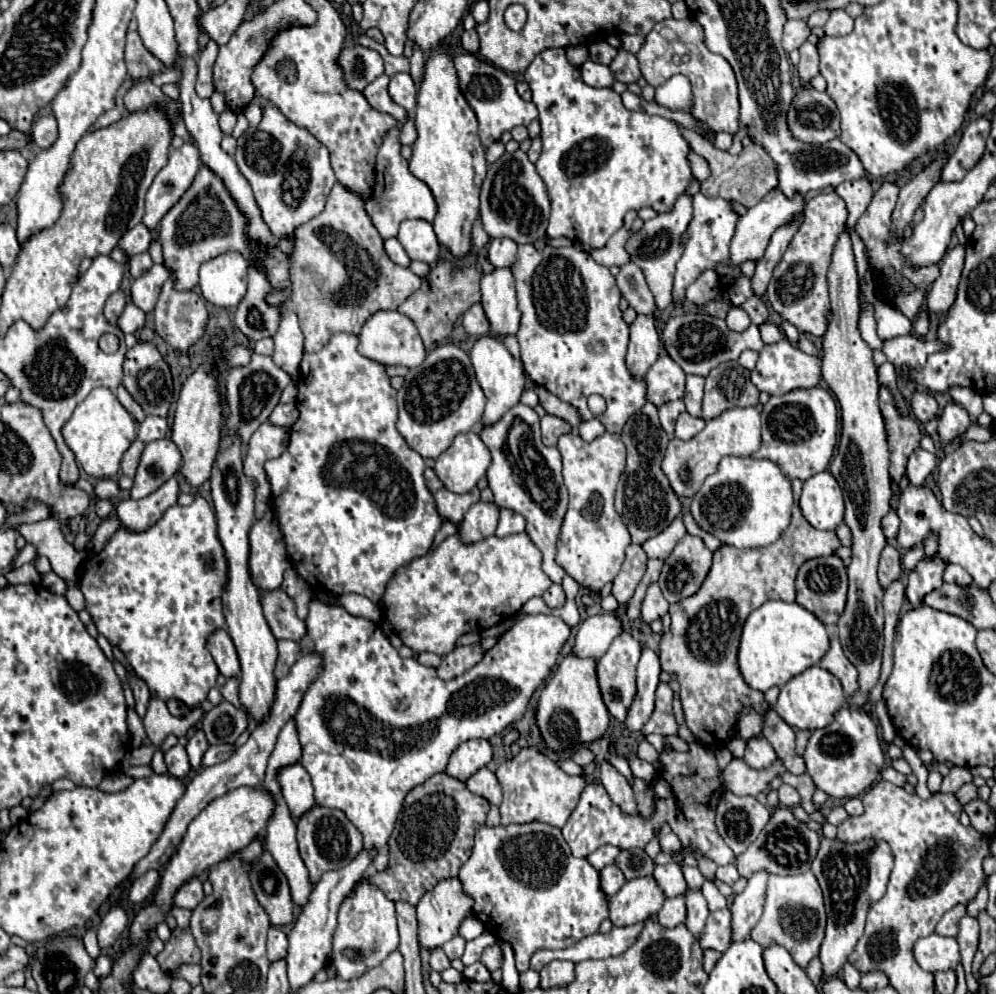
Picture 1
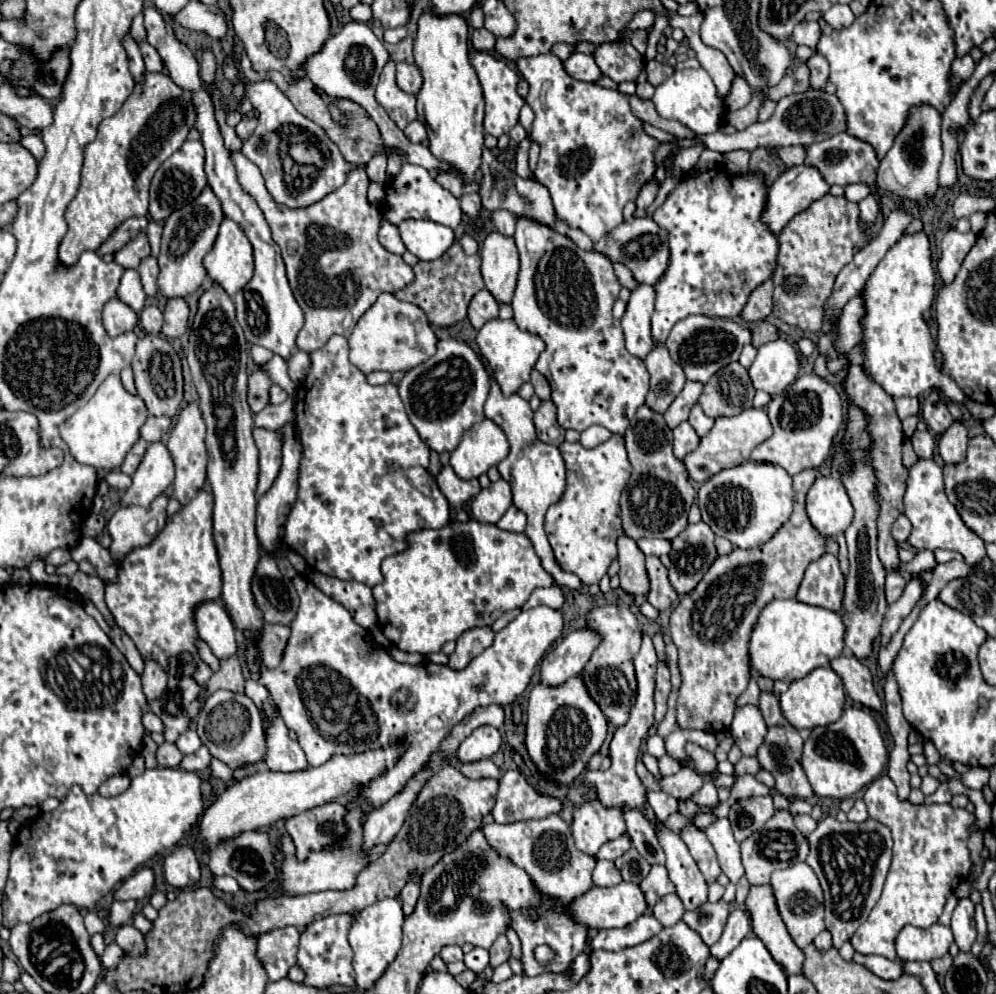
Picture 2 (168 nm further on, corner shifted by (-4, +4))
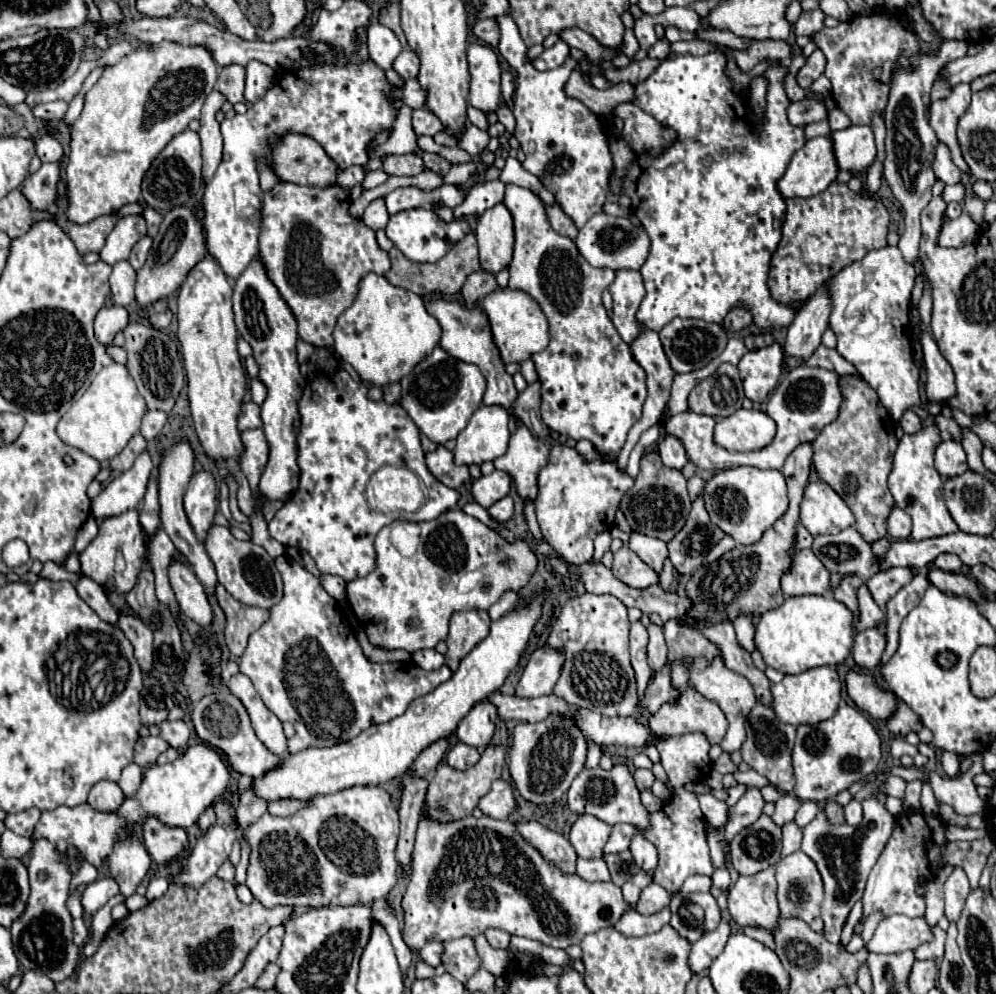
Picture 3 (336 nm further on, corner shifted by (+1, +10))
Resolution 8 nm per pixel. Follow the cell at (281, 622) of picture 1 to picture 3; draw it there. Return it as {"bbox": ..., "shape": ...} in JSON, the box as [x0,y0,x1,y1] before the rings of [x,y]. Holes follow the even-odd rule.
{"bbox":[205,525,283,609],"shape":[[[213,525],[205,543],[209,559],[215,563],[219,583],[241,603],[261,609],[271,609],[283,599],[283,581],[275,569],[275,561],[269,553],[253,541],[237,541],[227,527]]]}

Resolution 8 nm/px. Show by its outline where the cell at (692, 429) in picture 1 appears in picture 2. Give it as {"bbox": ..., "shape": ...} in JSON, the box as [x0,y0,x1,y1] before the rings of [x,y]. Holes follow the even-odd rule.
{"bbox":[674,421,700,461],"shape":[[[686,421],[680,423],[680,427],[674,429],[674,455],[676,455],[676,459],[684,461],[684,457],[698,447],[698,441],[700,439],[698,439],[696,431],[692,431],[692,427]]]}

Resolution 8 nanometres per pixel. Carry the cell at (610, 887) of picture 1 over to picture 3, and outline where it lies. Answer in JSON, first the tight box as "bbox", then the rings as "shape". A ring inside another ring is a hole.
{"bbox":[577,859,609,881],"shape":[[[579,859],[577,861],[577,875],[585,881],[609,881],[609,869],[605,859]]]}

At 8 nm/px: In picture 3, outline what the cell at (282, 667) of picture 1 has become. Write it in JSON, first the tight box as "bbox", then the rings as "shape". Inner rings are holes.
{"bbox":[215,585,269,657],"shape":[[[217,585],[215,595],[217,595],[221,609],[227,615],[227,627],[225,627],[227,647],[229,647],[231,655],[241,657],[243,649],[247,647],[247,639],[251,637],[251,633],[255,633],[255,629],[259,629],[267,621],[269,611],[257,609],[257,607],[247,607],[243,603],[239,603],[225,591],[223,585]]]}

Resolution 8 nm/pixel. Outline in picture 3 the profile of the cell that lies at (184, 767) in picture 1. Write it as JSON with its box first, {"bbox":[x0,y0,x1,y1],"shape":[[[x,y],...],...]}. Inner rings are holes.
{"bbox":[135,735,169,767],"shape":[[[153,735],[141,737],[135,745],[135,763],[141,767],[153,765],[157,761],[157,757],[161,753],[165,753],[167,749],[169,749],[169,745],[161,737],[153,737]]]}

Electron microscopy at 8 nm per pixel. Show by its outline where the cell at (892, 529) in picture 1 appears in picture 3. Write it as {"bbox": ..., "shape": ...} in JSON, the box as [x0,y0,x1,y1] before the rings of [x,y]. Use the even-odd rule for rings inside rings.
{"bbox":[889,507,911,539],"shape":[[[895,507],[889,515],[889,537],[891,539],[907,539],[911,535],[911,517],[901,511],[899,507]]]}

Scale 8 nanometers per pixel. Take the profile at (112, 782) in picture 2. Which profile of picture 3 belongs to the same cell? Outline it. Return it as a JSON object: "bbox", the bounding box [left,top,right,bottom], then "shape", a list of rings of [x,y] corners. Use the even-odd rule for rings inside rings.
{"bbox":[87,781,125,811],"shape":[[[99,781],[97,785],[91,787],[87,803],[99,811],[111,811],[111,809],[117,809],[123,799],[125,795],[115,781]]]}

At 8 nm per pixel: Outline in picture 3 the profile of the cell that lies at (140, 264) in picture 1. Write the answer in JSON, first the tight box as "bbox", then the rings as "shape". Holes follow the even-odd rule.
{"bbox":[99,215,147,265],"shape":[[[127,215],[117,221],[115,229],[109,233],[107,243],[99,255],[105,263],[115,265],[117,261],[127,259],[133,245],[145,235],[147,235],[145,219],[141,215]]]}

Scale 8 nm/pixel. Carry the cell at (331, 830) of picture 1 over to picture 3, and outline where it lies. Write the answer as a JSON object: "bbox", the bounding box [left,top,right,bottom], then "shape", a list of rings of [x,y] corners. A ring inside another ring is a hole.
{"bbox":[269,799,307,817],"shape":[[[283,799],[283,801],[269,803],[269,813],[271,815],[277,815],[277,817],[291,817],[291,813],[297,813],[299,809],[303,809],[303,805],[307,805],[307,801]]]}

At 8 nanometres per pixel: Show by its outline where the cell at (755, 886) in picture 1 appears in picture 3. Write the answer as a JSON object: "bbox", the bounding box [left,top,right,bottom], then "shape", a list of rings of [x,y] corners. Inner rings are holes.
{"bbox":[689,921,731,973],"shape":[[[721,921],[715,931],[705,933],[697,943],[693,943],[693,949],[689,955],[691,971],[699,973],[699,971],[707,969],[713,963],[713,959],[723,951],[729,935],[731,935],[731,923]]]}

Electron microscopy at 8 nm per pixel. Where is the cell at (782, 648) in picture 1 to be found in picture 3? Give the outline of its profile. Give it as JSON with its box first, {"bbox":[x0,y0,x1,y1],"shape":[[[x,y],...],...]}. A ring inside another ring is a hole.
{"bbox":[755,595,853,675],"shape":[[[803,595],[803,597],[787,597],[783,605],[763,613],[755,625],[755,647],[761,651],[763,661],[767,667],[777,669],[783,675],[803,673],[813,667],[821,665],[839,665],[845,661],[853,647],[853,627],[851,627],[853,613],[833,599],[831,595]]]}

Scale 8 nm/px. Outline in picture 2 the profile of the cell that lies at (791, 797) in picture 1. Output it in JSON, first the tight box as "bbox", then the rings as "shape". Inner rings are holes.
{"bbox":[756,725,814,799],"shape":[[[792,725],[768,727],[764,743],[758,747],[758,753],[756,753],[760,767],[774,775],[776,789],[790,799],[812,799],[814,797],[814,791],[812,791],[812,787],[810,787],[810,783],[808,783],[808,779],[806,779],[806,775],[798,763],[798,755],[802,755],[802,743],[808,735],[810,735],[808,729],[798,731]]]}

